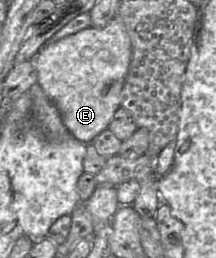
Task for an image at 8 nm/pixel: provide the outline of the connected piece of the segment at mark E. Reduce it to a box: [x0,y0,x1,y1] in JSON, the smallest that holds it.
[29,16,131,144]

